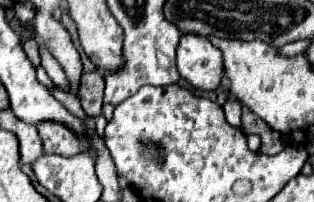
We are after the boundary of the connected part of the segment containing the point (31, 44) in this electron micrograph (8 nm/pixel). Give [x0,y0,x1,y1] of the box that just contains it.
[22,39,41,68]

